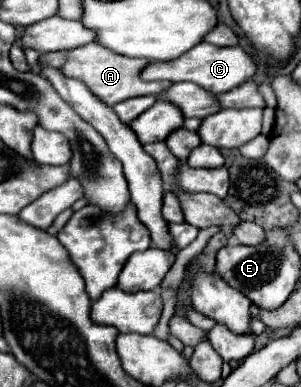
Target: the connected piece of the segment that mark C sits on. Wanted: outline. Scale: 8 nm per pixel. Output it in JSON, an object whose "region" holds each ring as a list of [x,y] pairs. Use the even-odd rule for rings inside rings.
{"region":[[[200,42],[194,48],[190,48],[188,52],[184,52],[182,56],[178,56],[176,60],[150,62],[140,72],[140,78],[142,80],[168,80],[168,82],[190,80],[190,82],[198,84],[200,88],[204,88],[212,94],[222,94],[222,92],[228,92],[228,90],[240,86],[242,82],[250,80],[254,76],[254,72],[256,72],[254,60],[240,46],[220,48],[220,46],[214,46],[214,44],[208,44],[208,42]]]}

